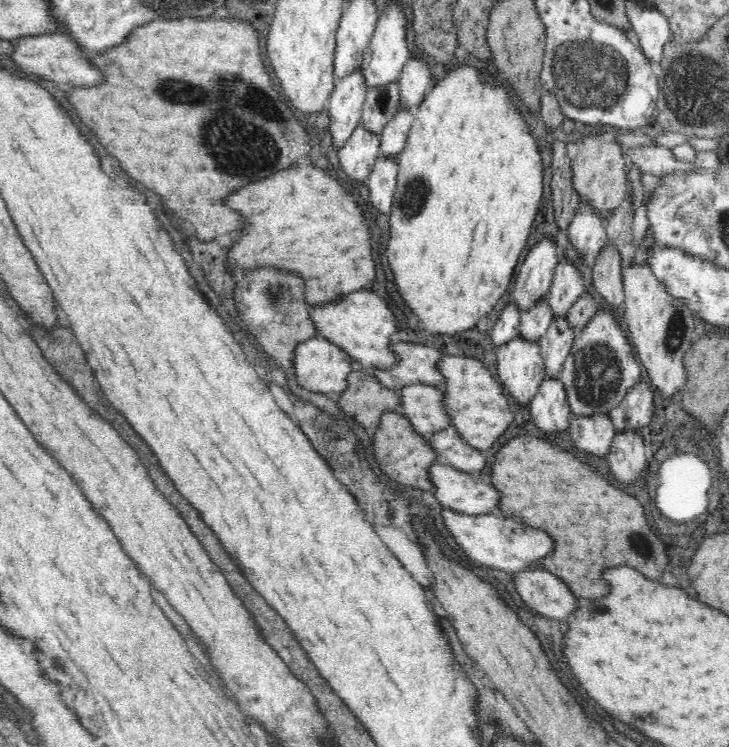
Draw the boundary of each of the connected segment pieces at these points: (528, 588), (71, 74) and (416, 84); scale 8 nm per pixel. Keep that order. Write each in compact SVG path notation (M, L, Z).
M540 568L514 572L514 592L537 617L564 620L578 601L564 581Z
M61 32L16 39L12 60L22 72L40 76L40 78L50 80L61 87L69 84L76 87L92 87L100 84L100 80L103 78L99 70L87 60L87 55L80 51L78 46L75 46L75 42L71 42L71 39Z
M410 58L403 66L401 78L398 82L400 89L400 100L398 100L398 108L406 109L406 111L414 112L432 88L431 72L426 62L420 59Z

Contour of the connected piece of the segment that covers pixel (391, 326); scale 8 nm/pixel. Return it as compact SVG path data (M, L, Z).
M369 288L312 305L307 316L314 325L315 336L330 341L350 355L350 360L360 362L367 370L394 366L394 353L390 353L388 346L399 329L399 323L386 301Z

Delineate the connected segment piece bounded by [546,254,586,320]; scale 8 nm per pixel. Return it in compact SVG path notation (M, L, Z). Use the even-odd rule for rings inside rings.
M565 254L556 265L549 289L546 299L553 320L566 318L572 305L586 291L580 270L568 261Z

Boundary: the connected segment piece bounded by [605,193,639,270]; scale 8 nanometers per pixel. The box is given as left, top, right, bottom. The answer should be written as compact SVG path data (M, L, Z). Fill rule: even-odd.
M632 195L626 196L625 203L608 217L608 226L605 228L607 244L616 247L620 255L620 267L622 270L628 268L637 260L639 252L632 245L632 227L633 227L633 208L629 206Z

